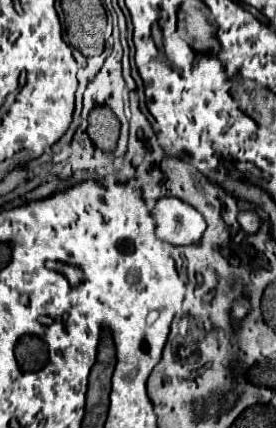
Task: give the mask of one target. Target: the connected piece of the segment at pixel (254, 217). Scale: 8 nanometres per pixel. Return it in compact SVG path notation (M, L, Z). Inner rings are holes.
M240 211L238 213L238 223L240 223L242 231L246 231L248 235L252 235L260 229L260 217L254 211Z

